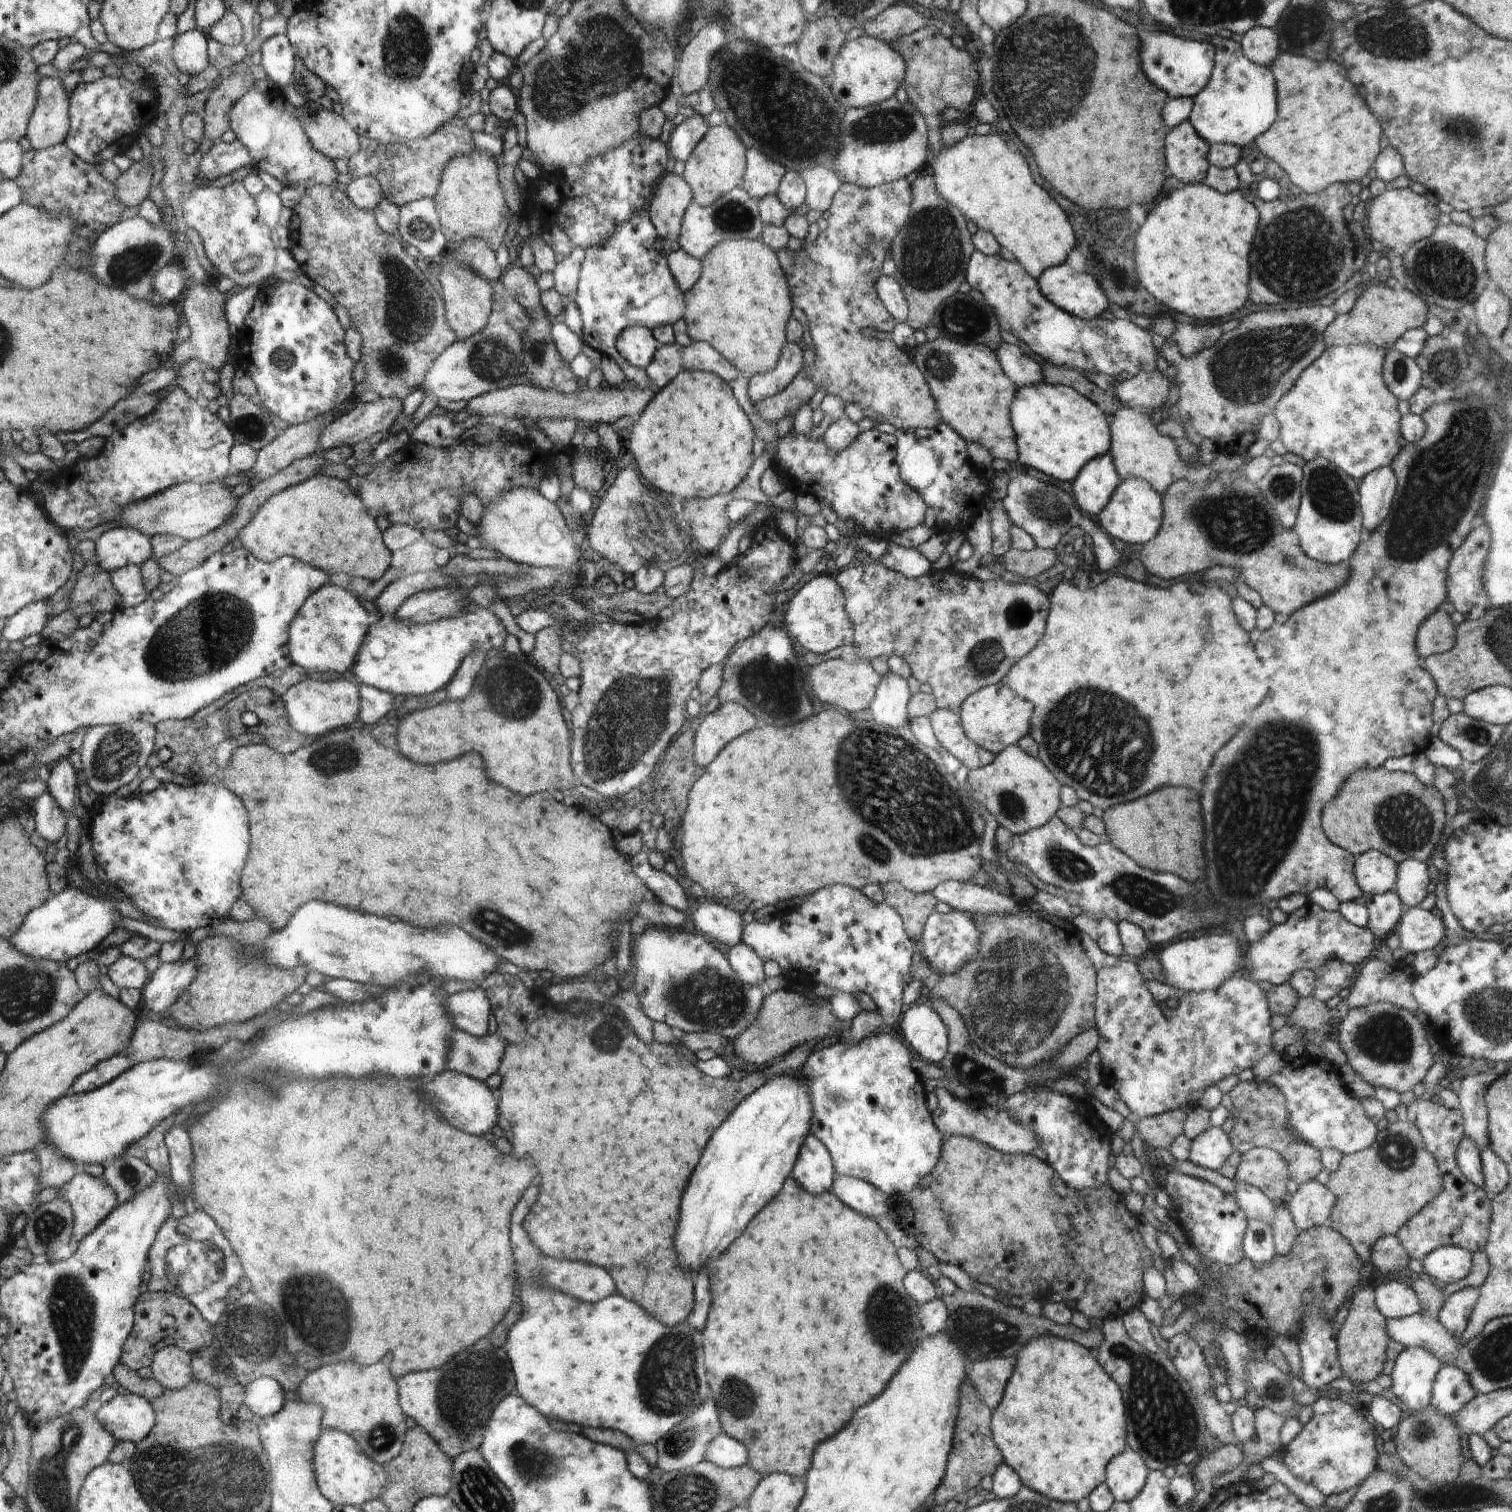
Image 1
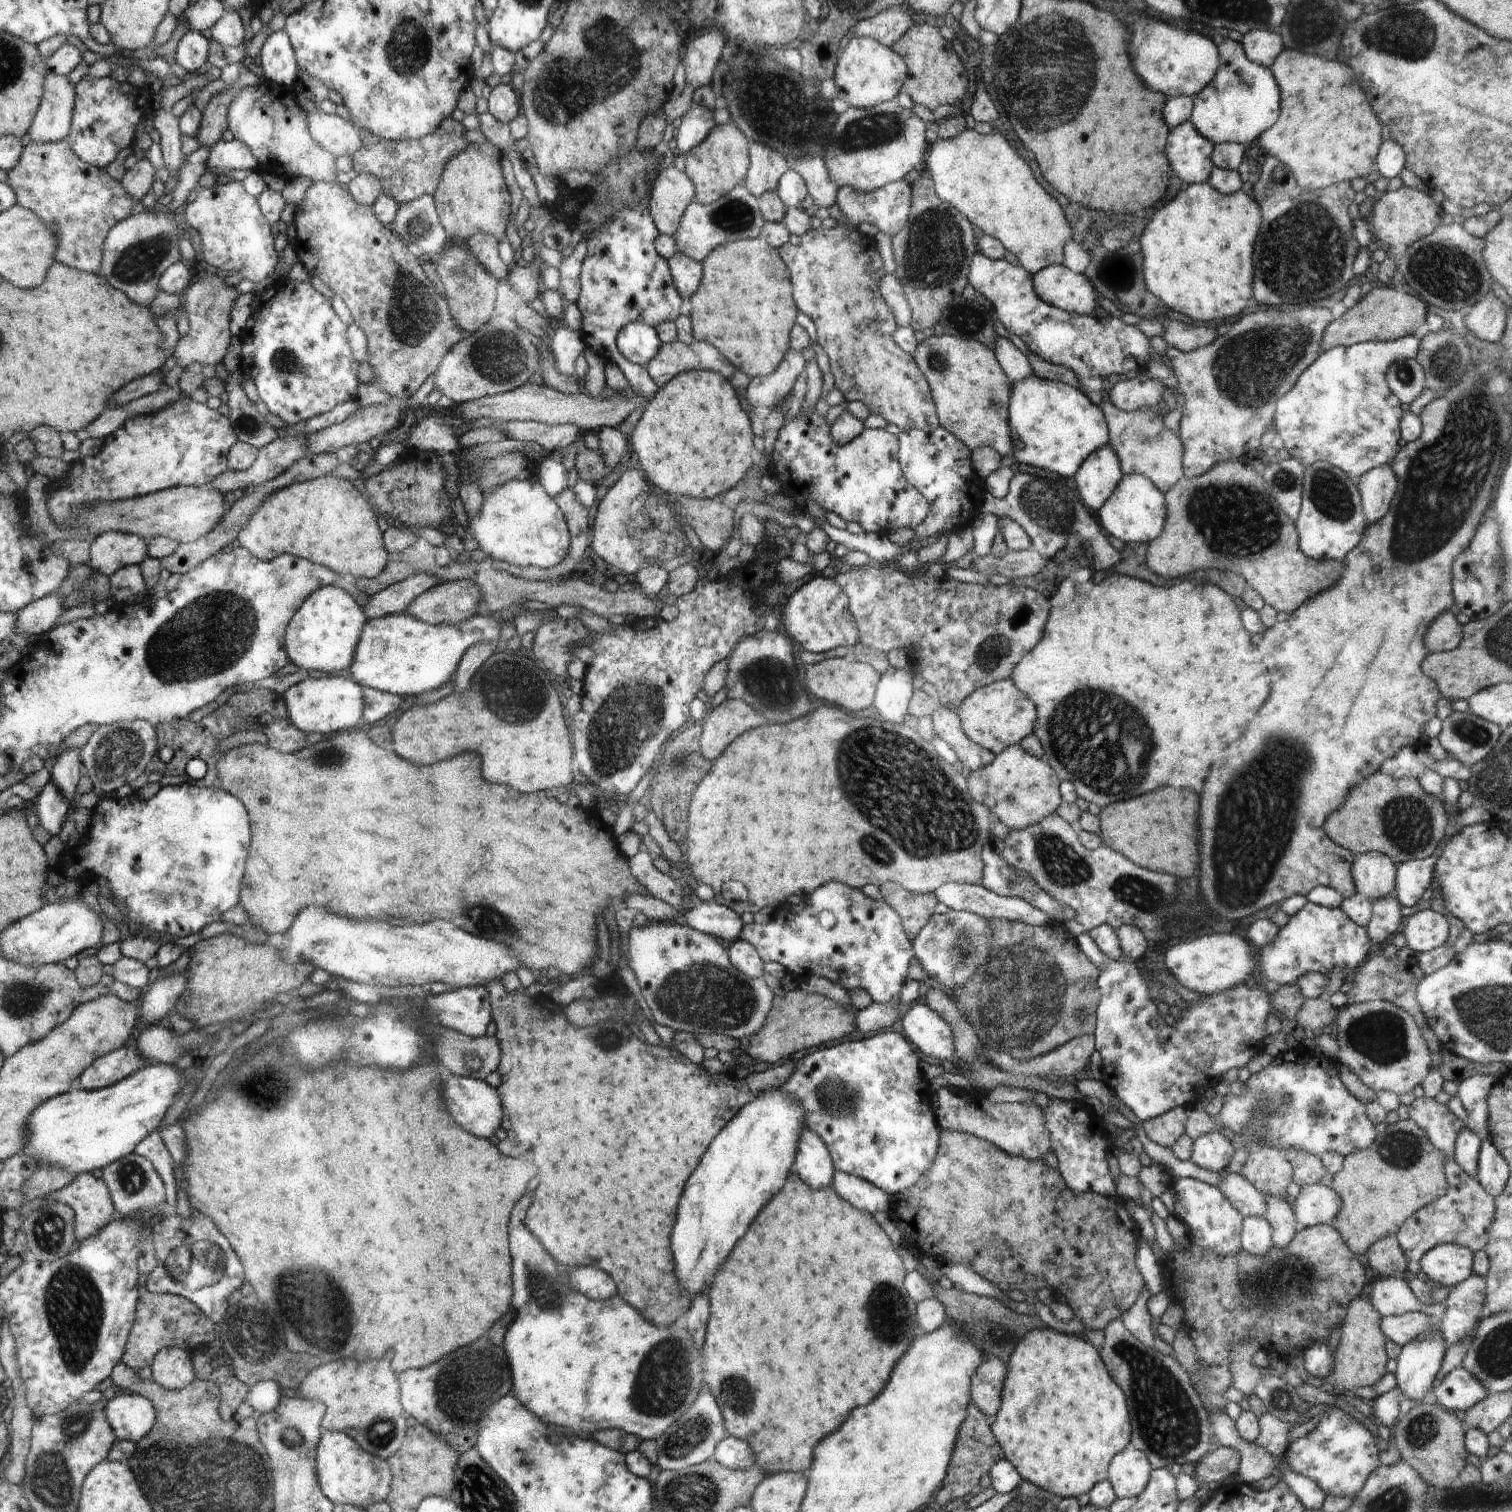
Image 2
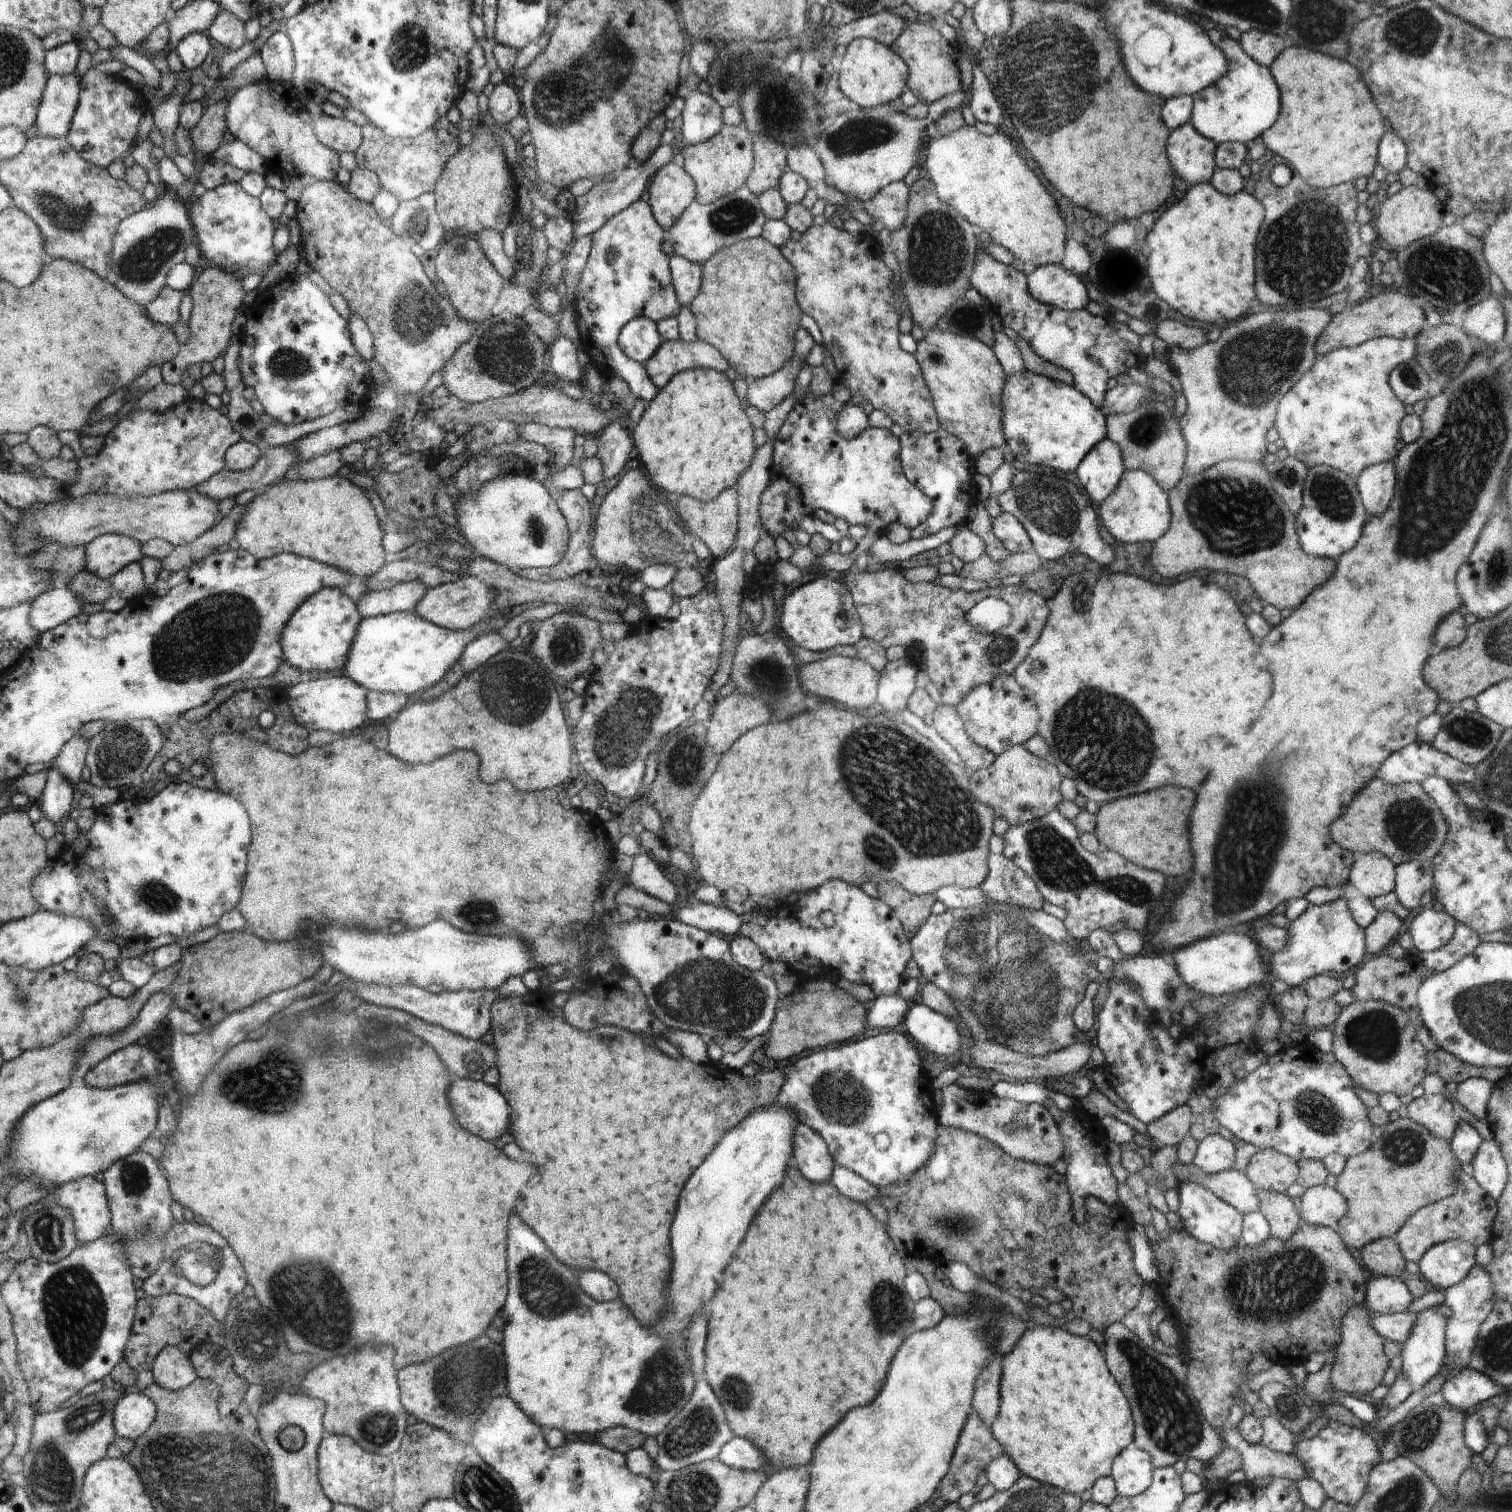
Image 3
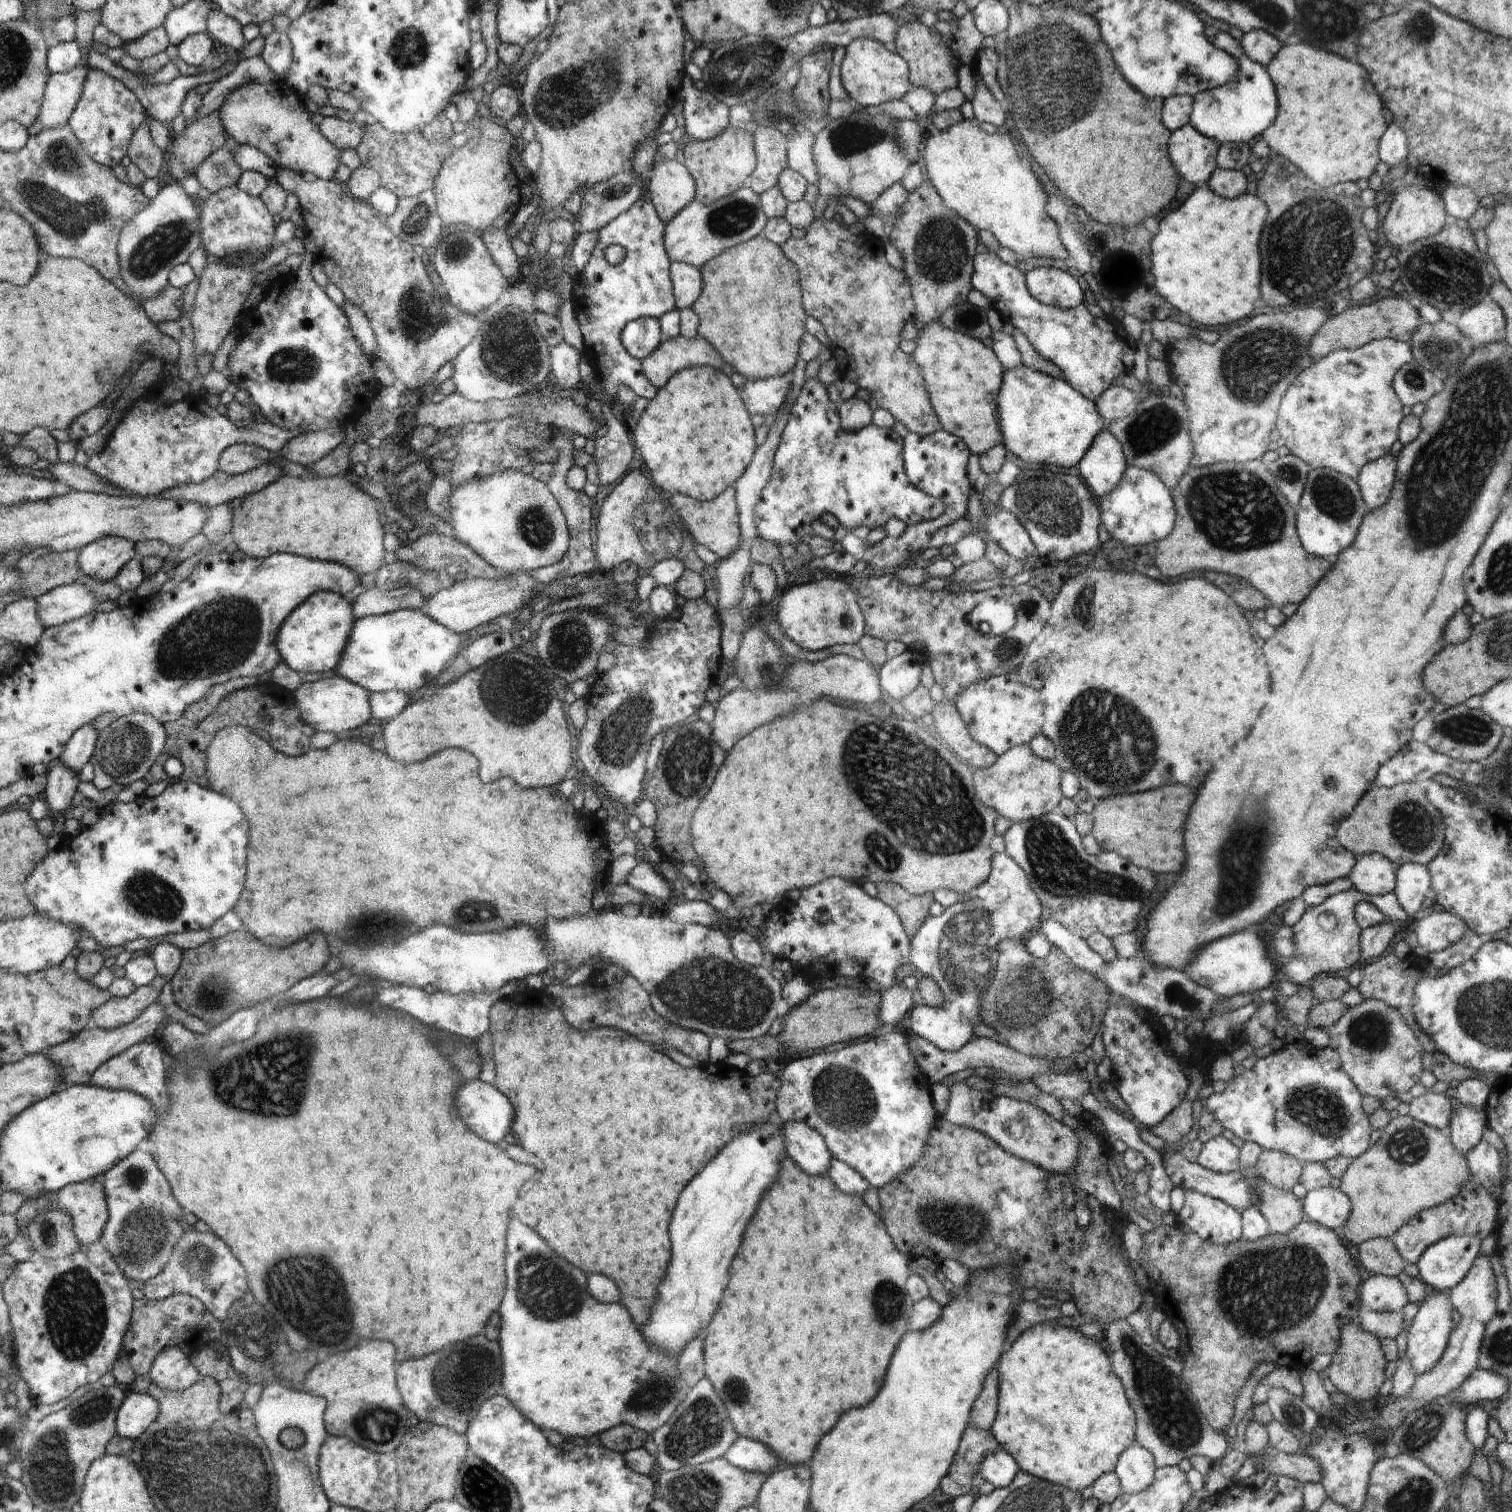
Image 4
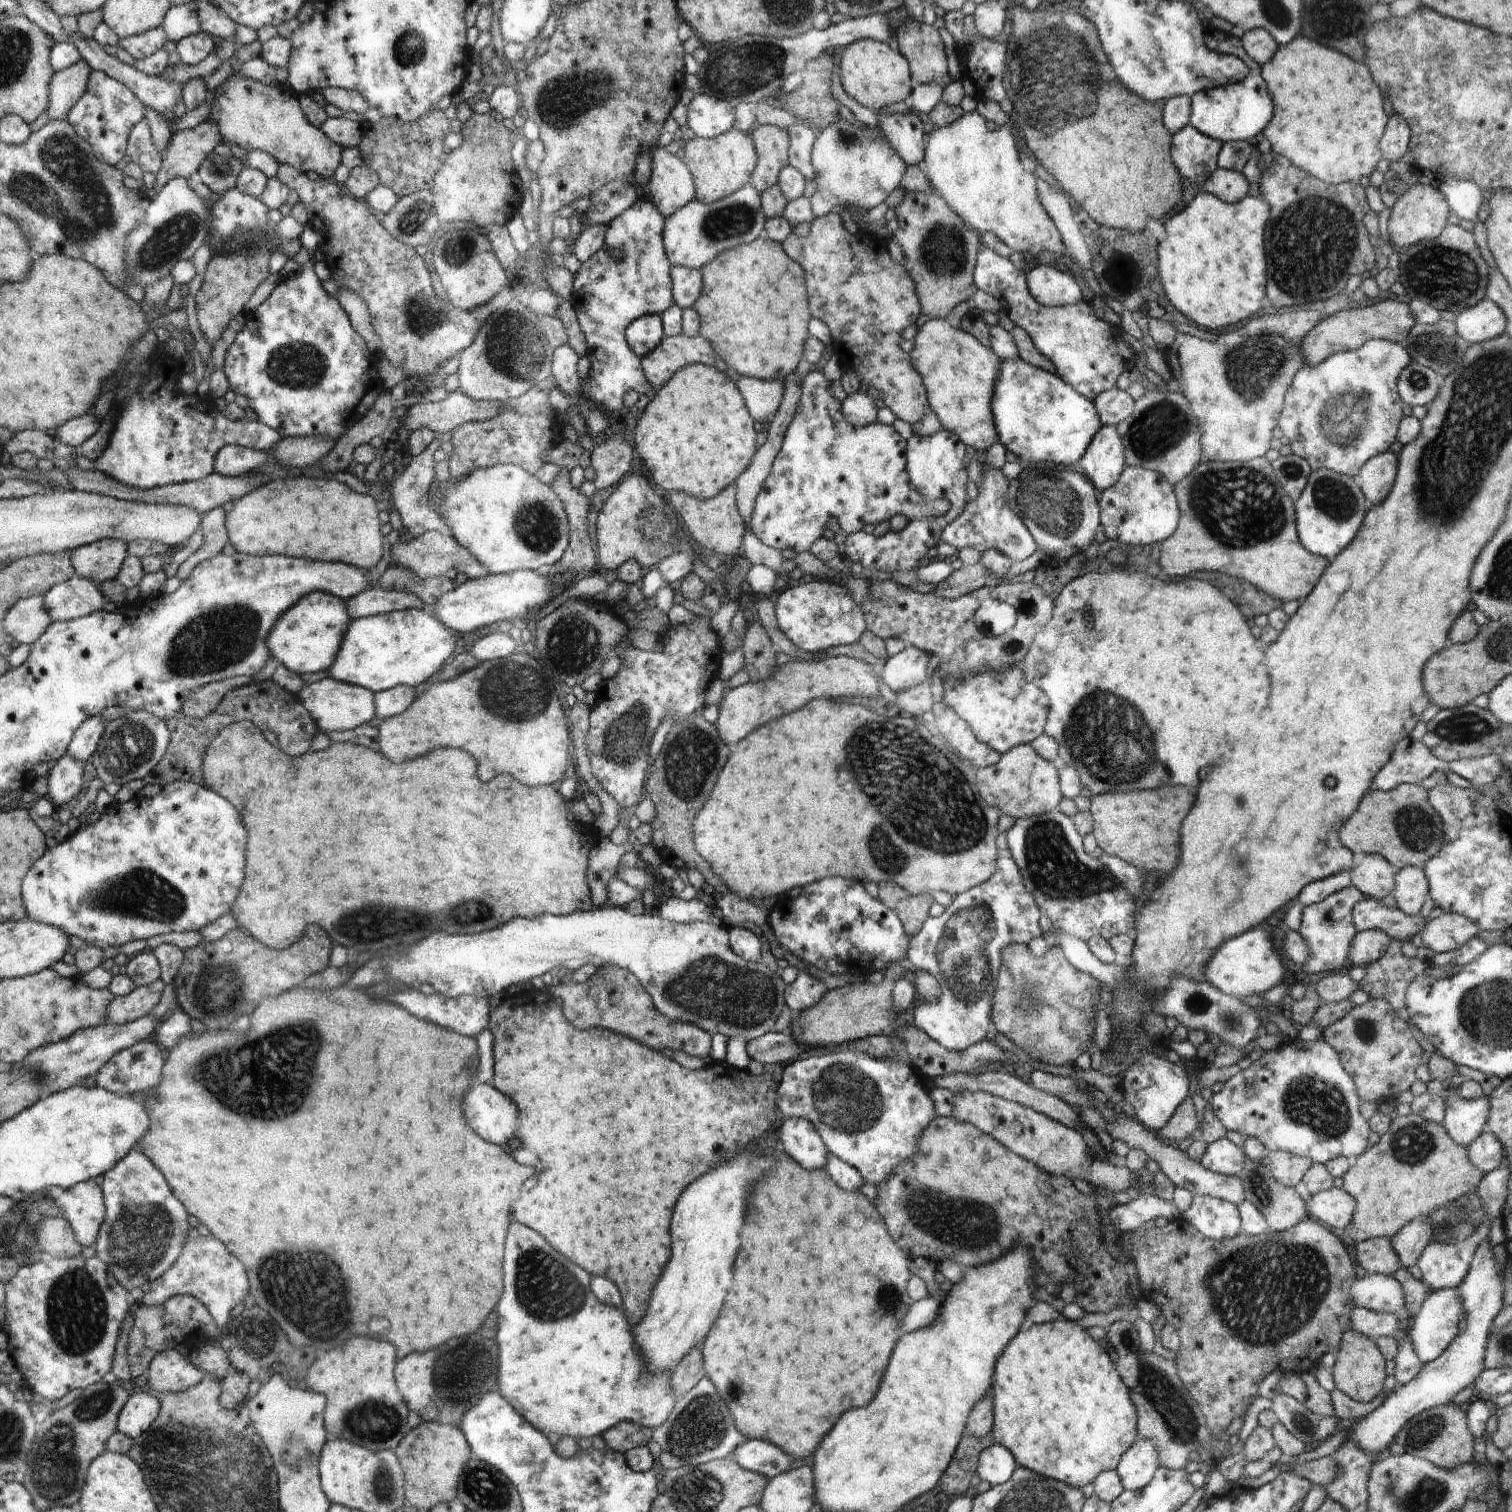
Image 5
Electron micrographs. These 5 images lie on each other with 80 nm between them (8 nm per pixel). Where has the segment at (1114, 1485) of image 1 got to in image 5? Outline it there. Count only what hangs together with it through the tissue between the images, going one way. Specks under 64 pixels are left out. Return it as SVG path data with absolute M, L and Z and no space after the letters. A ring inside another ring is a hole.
M1138 1438L1121 1456L1115 1471L1126 1490L1143 1489L1160 1466L1159 1456L1151 1440Z

